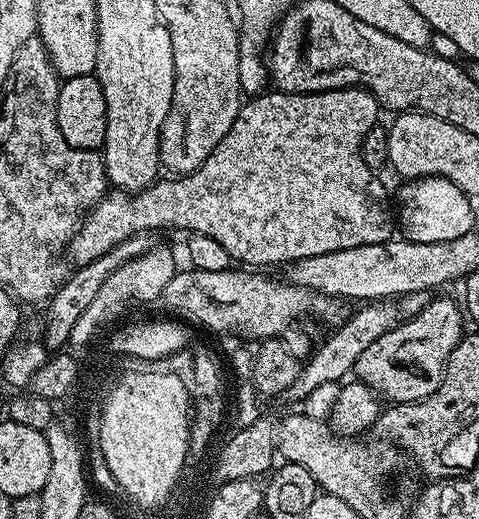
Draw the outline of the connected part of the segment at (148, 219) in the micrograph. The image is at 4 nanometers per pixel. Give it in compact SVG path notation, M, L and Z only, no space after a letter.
M334 88L328 92L280 92L278 90L267 90L262 94L256 95L254 98L240 107L237 118L233 122L233 126L229 130L229 134L225 134L225 138L221 138L221 142L213 150L213 154L209 154L209 158L195 172L188 172L180 175L178 178L167 178L171 180L156 179L154 184L143 188L134 194L130 192L120 192L111 190L104 195L103 199L95 203L95 207L91 209L83 218L83 223L79 225L69 245L69 260L72 265L78 266L88 264L97 258L101 258L109 250L113 250L121 242L125 242L130 236L136 236L139 232L150 233L151 228L184 228L184 233L190 234L209 234L209 238L221 242L221 246L225 246L225 250L229 250L232 261L241 263L243 266L263 266L259 264L280 264L286 266L292 264L294 260L304 260L305 258L313 258L317 254L333 254L337 250L349 250L353 246L369 246L370 244L380 244L386 240L392 239L393 233L396 231L397 220L393 215L393 204L387 201L387 192L383 189L383 184L378 180L376 169L365 166L363 156L359 152L363 145L365 134L369 134L371 128L376 127L375 120L381 113L381 105L374 96L365 88Z

